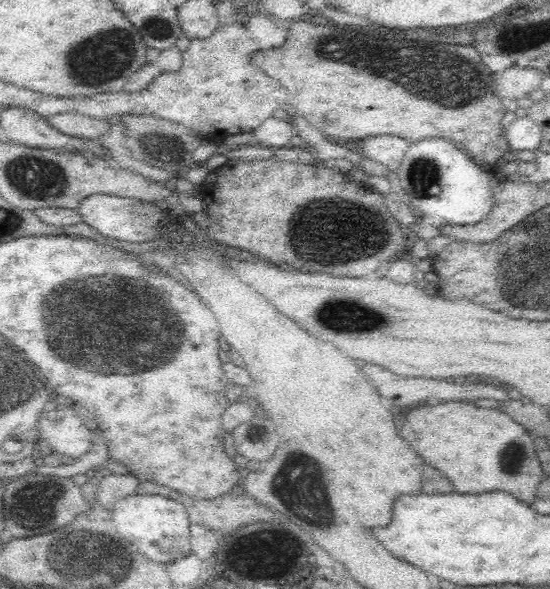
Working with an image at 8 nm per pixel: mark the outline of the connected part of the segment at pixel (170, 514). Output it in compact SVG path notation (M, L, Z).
M129 495L119 499L113 509L113 525L123 531L127 539L149 559L157 563L169 563L179 555L189 555L189 517L181 503L165 499L161 495Z

